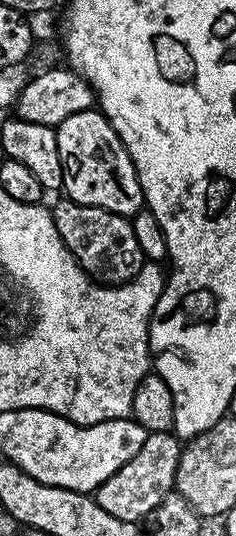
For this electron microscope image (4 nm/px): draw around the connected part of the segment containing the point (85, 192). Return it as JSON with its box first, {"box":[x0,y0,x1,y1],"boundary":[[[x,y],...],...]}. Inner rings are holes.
{"box":[55,108,144,216],"boundary":[[[95,108],[77,112],[77,116],[69,116],[69,120],[61,120],[55,135],[57,136],[57,152],[61,156],[63,169],[63,190],[70,201],[77,204],[89,204],[93,208],[105,208],[109,212],[124,216],[134,216],[137,211],[144,209],[143,189],[133,160],[103,113]]]}

